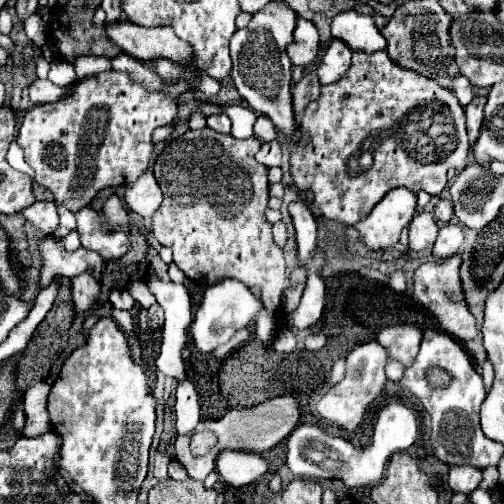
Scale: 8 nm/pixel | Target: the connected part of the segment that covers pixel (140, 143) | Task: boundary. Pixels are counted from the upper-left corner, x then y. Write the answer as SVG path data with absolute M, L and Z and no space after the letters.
M102 72L96 76L86 76L78 82L72 82L68 94L52 104L38 104L26 112L20 132L16 136L18 146L26 154L26 162L34 168L34 180L48 188L56 202L66 204L68 210L76 212L82 206L90 204L94 194L102 188L134 182L140 172L148 168L152 154L152 130L166 126L176 118L176 102L160 92L146 90L134 84L124 72Z

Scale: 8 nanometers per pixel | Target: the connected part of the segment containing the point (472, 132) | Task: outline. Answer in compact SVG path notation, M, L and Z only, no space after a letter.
M476 96L464 110L466 110L466 126L468 126L468 138L474 144L478 138L482 120L484 120L484 106L486 106L486 96Z

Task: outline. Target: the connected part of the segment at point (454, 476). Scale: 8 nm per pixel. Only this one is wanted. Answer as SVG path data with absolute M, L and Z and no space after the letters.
M450 466L448 484L454 492L470 494L472 490L478 488L480 480L482 480L482 472L474 466Z

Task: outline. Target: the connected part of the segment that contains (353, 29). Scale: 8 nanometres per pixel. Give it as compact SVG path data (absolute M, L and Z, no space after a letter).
M354 10L338 14L332 20L332 36L344 40L352 50L376 52L386 48L386 40L374 26L372 16L356 14Z

